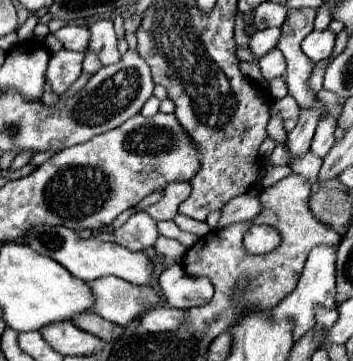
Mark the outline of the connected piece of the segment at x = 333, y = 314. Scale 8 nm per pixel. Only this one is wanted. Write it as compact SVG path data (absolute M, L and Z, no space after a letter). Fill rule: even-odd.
M319 310L317 326L325 328L325 336L327 336L327 330L335 324L335 318L337 318L337 310Z

